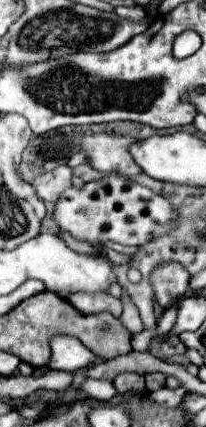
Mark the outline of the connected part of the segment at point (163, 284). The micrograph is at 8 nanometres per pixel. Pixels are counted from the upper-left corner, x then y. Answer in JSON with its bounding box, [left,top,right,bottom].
[152,263,190,307]

